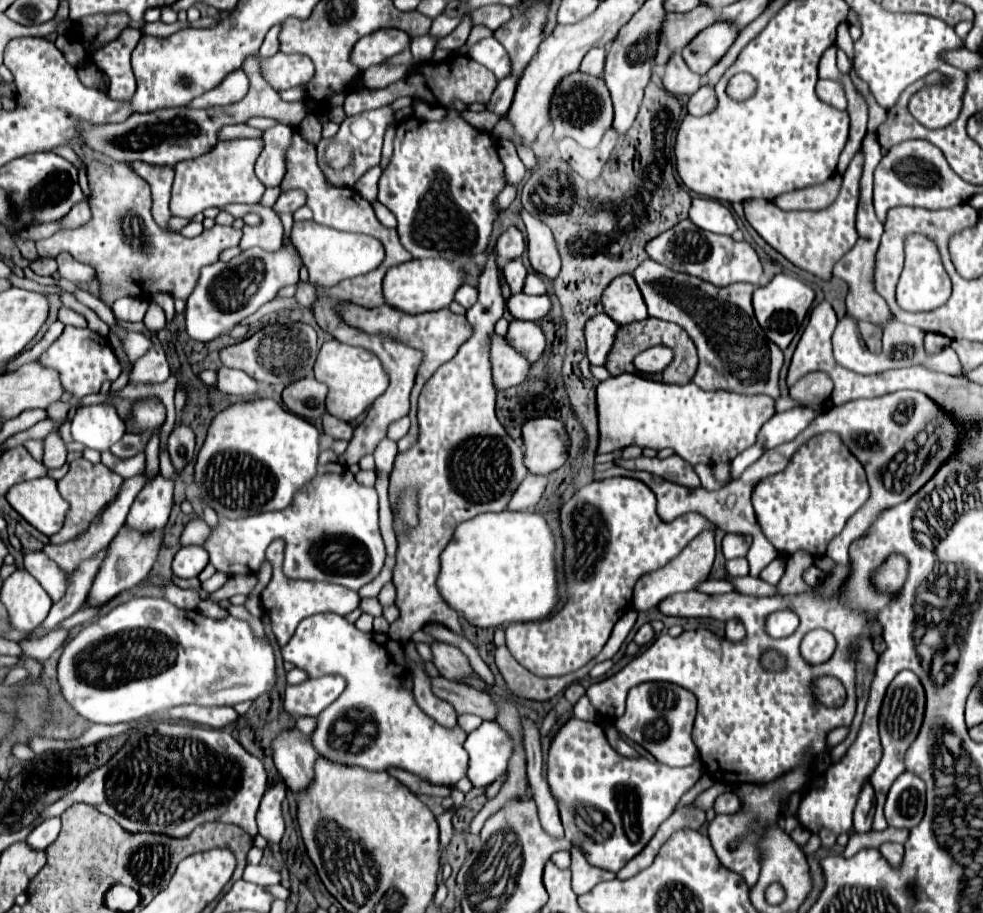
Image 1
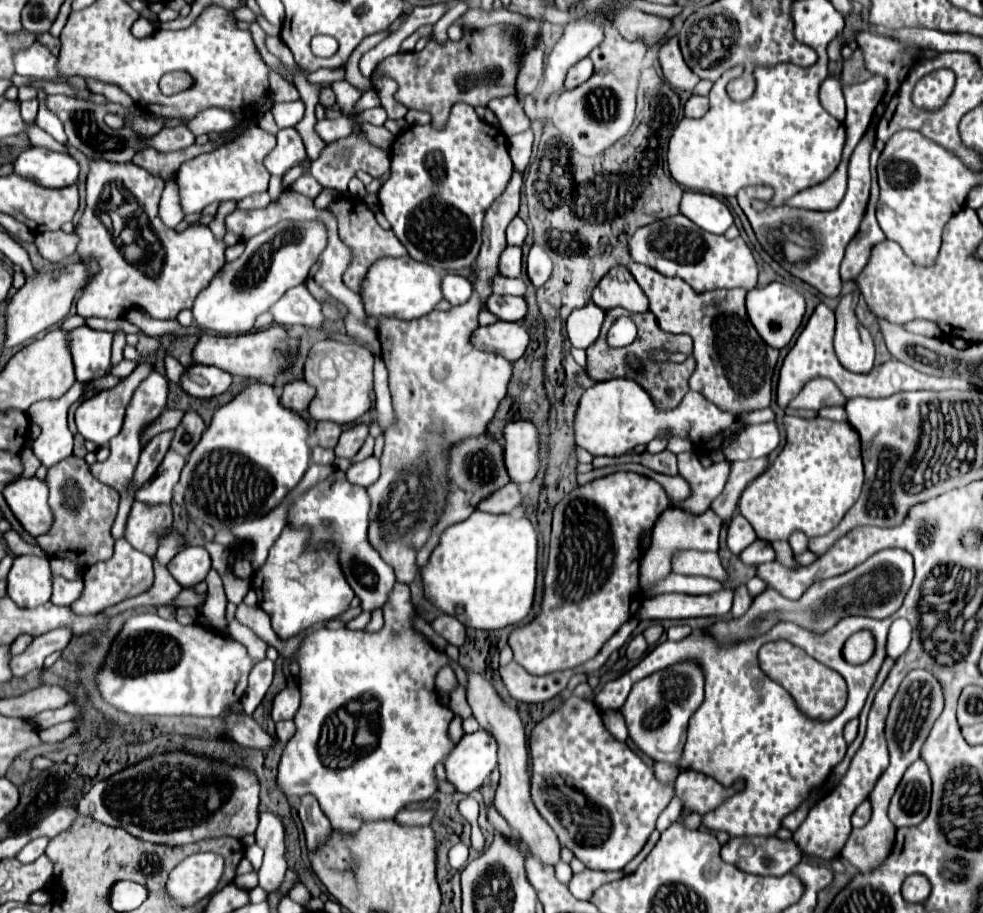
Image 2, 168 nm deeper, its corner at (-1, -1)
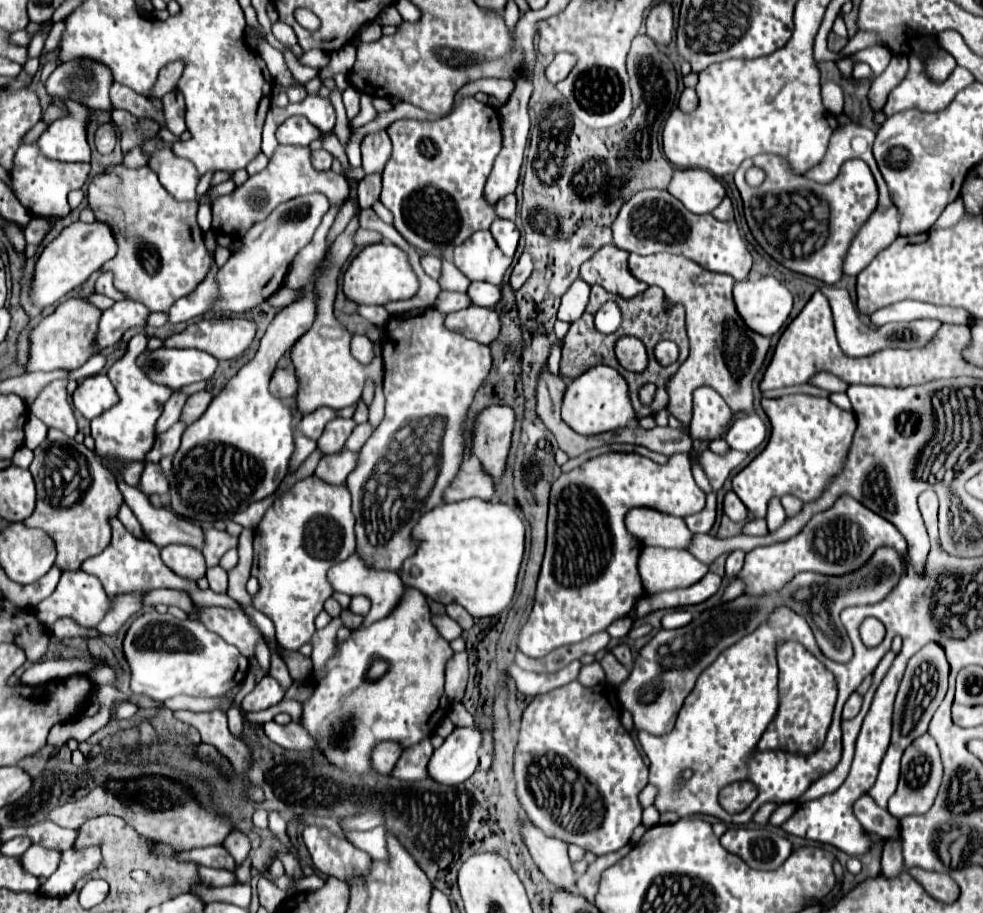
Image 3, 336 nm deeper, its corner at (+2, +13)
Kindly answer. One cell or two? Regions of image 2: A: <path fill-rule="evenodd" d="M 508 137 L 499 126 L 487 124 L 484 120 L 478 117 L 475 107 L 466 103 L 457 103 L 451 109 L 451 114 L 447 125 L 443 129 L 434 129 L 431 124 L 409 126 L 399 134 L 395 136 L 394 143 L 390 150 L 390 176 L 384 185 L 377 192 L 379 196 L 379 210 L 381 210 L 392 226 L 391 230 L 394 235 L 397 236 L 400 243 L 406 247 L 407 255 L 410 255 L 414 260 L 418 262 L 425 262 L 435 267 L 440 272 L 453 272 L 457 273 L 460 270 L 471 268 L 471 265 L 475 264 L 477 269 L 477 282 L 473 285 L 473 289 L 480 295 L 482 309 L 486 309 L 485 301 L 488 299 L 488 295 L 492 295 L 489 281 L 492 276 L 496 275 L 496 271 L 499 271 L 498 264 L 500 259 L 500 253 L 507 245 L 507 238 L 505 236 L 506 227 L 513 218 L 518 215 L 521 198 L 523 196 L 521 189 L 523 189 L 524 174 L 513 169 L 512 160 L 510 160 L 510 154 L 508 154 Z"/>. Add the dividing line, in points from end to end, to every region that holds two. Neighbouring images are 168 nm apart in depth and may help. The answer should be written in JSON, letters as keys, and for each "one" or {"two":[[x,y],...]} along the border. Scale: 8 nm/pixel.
{"A":{"two":[[513,169],[506,187],[485,211],[482,220],[481,243],[474,263]]}}

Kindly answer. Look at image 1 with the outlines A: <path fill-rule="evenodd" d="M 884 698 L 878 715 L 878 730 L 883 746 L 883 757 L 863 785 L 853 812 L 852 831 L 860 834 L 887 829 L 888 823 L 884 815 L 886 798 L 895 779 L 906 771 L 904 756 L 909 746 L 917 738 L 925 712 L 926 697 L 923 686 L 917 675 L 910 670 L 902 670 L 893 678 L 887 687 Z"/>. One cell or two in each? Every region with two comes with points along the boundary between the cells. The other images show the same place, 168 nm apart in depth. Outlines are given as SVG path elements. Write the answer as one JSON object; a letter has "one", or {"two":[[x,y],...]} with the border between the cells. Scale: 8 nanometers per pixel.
{"A":{"two":[[869,780],[875,797],[875,809],[872,818],[873,830]]}}

